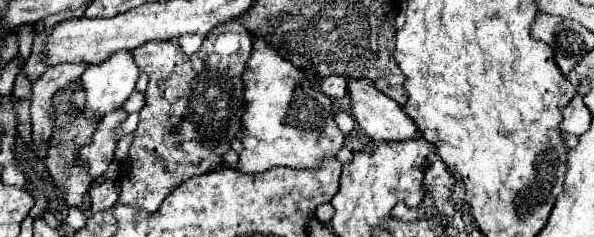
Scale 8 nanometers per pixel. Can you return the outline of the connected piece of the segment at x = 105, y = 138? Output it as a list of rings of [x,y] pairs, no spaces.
[[[121,109],[115,111],[115,113],[109,113],[107,117],[103,117],[103,121],[99,121],[91,141],[79,149],[79,159],[83,161],[83,165],[87,165],[87,169],[91,169],[93,179],[103,175],[107,171],[107,167],[111,165],[113,151],[117,147],[117,143],[113,139],[113,129],[125,117],[127,117],[127,113],[121,111]]]

